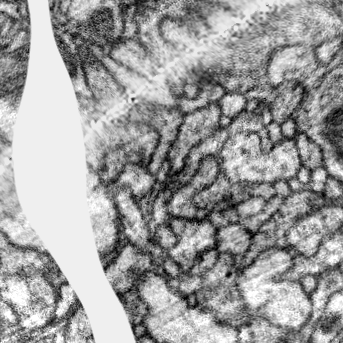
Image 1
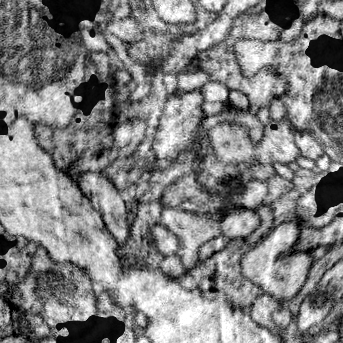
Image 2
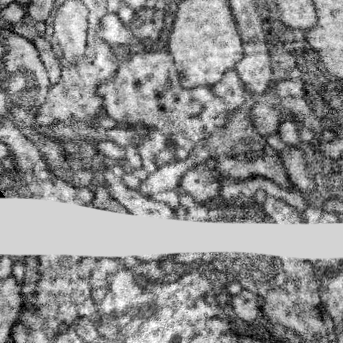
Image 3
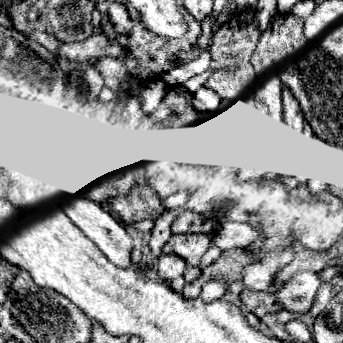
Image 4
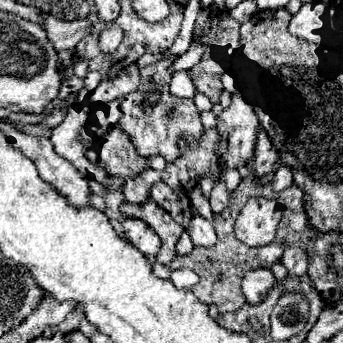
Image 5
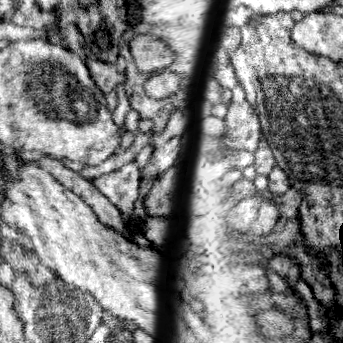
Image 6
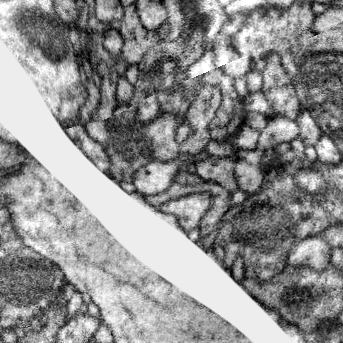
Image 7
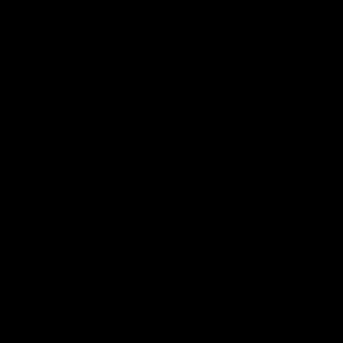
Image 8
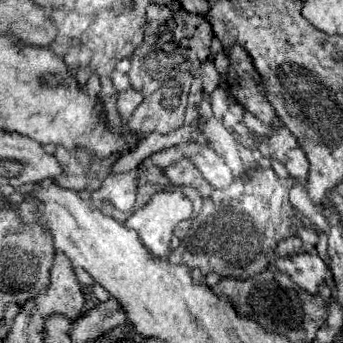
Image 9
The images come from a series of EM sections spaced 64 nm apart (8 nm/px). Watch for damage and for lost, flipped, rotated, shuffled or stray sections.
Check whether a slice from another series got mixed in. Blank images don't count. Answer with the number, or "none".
3

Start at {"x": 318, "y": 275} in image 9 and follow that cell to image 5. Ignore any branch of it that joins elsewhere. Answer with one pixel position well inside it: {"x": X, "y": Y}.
{"x": 258, "y": 283}

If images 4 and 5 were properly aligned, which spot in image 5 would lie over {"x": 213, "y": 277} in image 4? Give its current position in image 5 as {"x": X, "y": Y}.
{"x": 183, "y": 270}

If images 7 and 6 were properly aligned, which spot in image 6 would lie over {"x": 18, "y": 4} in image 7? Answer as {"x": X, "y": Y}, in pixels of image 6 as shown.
{"x": 50, "y": 80}

